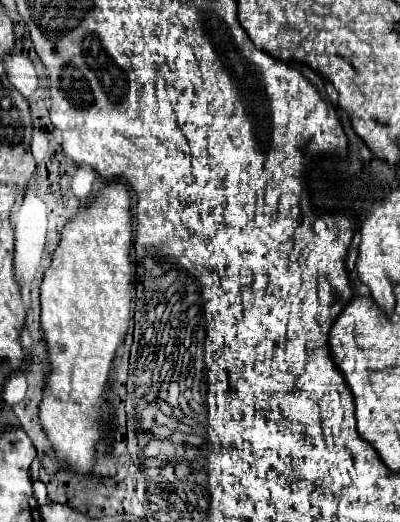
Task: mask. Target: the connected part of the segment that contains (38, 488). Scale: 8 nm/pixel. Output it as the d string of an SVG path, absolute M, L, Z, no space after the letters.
M40 480L33 482L32 488L33 496L35 497L38 506L43 506L50 503L50 501L47 501L47 489L43 482L41 482Z

